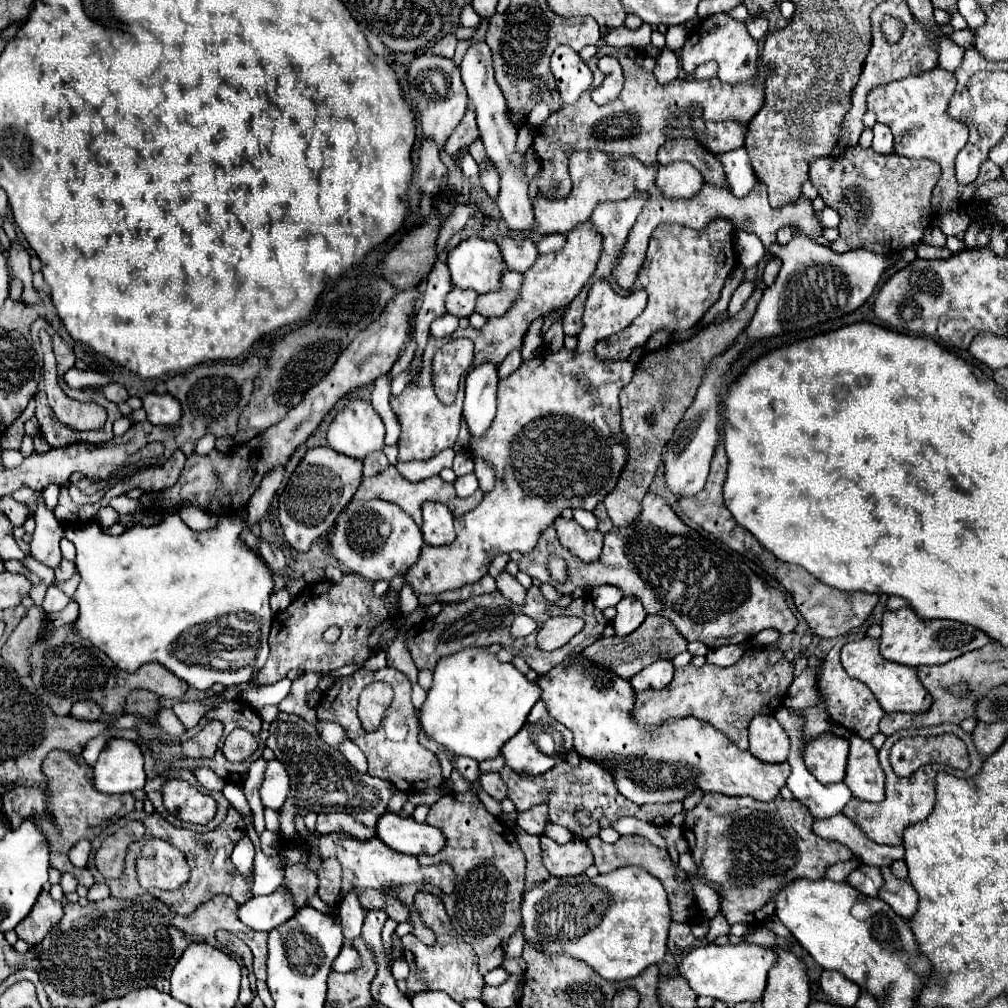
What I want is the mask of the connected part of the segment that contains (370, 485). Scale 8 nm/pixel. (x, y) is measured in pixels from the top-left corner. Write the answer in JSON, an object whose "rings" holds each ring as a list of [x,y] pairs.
{"rings":[[[388,466],[384,472],[376,474],[376,476],[370,476],[370,478],[364,478],[364,482],[360,484],[358,492],[354,494],[352,500],[372,500],[372,498],[380,498],[380,500],[388,500],[388,502],[394,502],[398,504],[406,514],[410,514],[414,518],[414,522],[420,526],[422,524],[422,504],[424,502],[442,502],[450,508],[452,514],[466,514],[470,512],[482,498],[482,492],[476,490],[472,496],[468,498],[458,498],[456,502],[456,494],[454,494],[454,484],[448,484],[444,482],[440,476],[432,476],[432,478],[426,478],[426,480],[420,480],[420,482],[410,482],[406,478],[400,476],[400,472],[396,470],[396,466]]]}

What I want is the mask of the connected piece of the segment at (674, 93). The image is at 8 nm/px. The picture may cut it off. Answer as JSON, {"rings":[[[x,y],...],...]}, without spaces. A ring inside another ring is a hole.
{"rings":[[[602,46],[598,48],[598,52],[592,57],[592,60],[588,62],[588,66],[592,70],[593,75],[600,75],[602,81],[603,73],[598,69],[597,63],[599,59],[605,55],[614,56],[622,70],[624,70],[624,88],[622,88],[622,94],[616,98],[616,102],[608,102],[604,106],[598,106],[594,104],[590,98],[590,92],[584,92],[582,98],[578,102],[572,104],[572,108],[560,108],[556,112],[550,114],[550,118],[542,124],[540,132],[536,134],[534,138],[534,144],[532,148],[536,150],[536,154],[540,156],[542,160],[542,176],[540,176],[540,188],[542,192],[544,190],[554,190],[558,196],[556,198],[564,198],[568,192],[570,192],[570,176],[568,176],[568,150],[602,150],[602,152],[608,152],[608,154],[614,154],[614,156],[622,156],[622,154],[632,154],[636,156],[640,162],[652,166],[656,162],[656,150],[666,142],[666,128],[690,128],[692,122],[690,122],[690,116],[688,114],[682,114],[678,118],[678,122],[674,124],[668,124],[668,116],[670,114],[678,114],[680,110],[692,110],[694,106],[700,106],[702,108],[702,120],[704,122],[718,122],[718,120],[732,120],[732,122],[738,122],[738,124],[748,124],[752,120],[752,116],[762,108],[764,104],[764,82],[766,78],[770,76],[772,72],[772,66],[760,66],[758,68],[758,74],[752,82],[742,82],[742,84],[724,84],[720,82],[716,76],[714,78],[708,78],[708,80],[676,80],[672,82],[670,86],[660,86],[654,78],[652,72],[646,72],[642,68],[642,60],[644,60],[644,52],[640,50],[634,50],[634,48],[612,48],[612,46]]]}

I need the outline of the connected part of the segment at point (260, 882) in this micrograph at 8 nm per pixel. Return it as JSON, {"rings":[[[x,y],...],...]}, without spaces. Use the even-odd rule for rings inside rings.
{"rings":[[[246,820],[246,836],[254,840],[256,846],[256,858],[254,858],[254,896],[270,894],[278,886],[282,886],[284,880],[284,866],[280,864],[280,858],[268,858],[260,852],[260,840],[254,832],[252,820]]]}

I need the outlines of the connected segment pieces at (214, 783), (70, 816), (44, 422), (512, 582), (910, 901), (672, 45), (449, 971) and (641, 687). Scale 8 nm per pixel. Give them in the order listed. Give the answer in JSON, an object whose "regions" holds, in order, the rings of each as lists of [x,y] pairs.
{"regions":[[[[196,768],[194,774],[196,774],[198,782],[202,786],[206,786],[208,790],[222,790],[222,786],[226,784],[226,781],[218,778],[210,768]]],[[[54,750],[46,756],[44,764],[44,776],[46,776],[46,790],[40,786],[28,786],[28,788],[14,788],[2,796],[2,812],[8,818],[10,826],[16,828],[28,814],[34,814],[36,818],[42,816],[42,810],[52,812],[52,824],[44,822],[42,830],[44,836],[50,842],[50,866],[60,872],[72,872],[78,880],[78,884],[90,888],[94,884],[94,878],[88,870],[72,866],[68,860],[68,850],[80,841],[81,838],[90,836],[90,829],[104,827],[114,823],[118,819],[130,814],[134,810],[134,796],[132,794],[102,794],[94,788],[94,776],[90,768],[88,778],[88,764],[82,756],[66,754],[60,750]]],[[[38,390],[34,398],[36,398],[36,418],[38,418],[38,422],[40,422],[40,434],[44,436],[44,440],[46,440],[52,448],[68,446],[68,444],[76,444],[76,442],[88,442],[88,444],[108,442],[108,440],[114,436],[114,434],[112,434],[112,424],[114,424],[114,420],[118,420],[118,418],[122,416],[116,404],[112,404],[112,402],[102,402],[102,404],[106,404],[106,410],[108,410],[108,420],[106,420],[106,424],[104,424],[104,430],[96,430],[96,432],[76,432],[76,430],[64,426],[60,420],[54,418],[54,412],[52,412],[52,408],[50,408],[48,402],[46,402],[44,390]]],[[[506,570],[500,572],[500,576],[496,578],[496,586],[498,586],[498,590],[500,590],[508,600],[514,598],[514,596],[518,596],[518,580],[516,580],[514,576],[510,576]]],[[[882,866],[880,872],[884,884],[878,892],[878,898],[886,902],[896,914],[902,914],[902,918],[910,918],[918,908],[918,894],[906,880],[896,878],[890,866]]],[[[672,26],[666,32],[666,48],[672,52],[678,52],[688,38],[688,30],[684,26]]],[[[420,892],[416,896],[416,908],[418,908],[422,920],[428,924],[428,928],[434,930],[436,944],[426,946],[414,936],[404,936],[402,938],[404,956],[406,956],[406,962],[410,966],[410,976],[406,978],[408,994],[424,992],[424,990],[444,990],[456,1002],[462,1002],[466,998],[480,998],[484,978],[478,972],[478,956],[474,954],[470,944],[466,944],[462,938],[456,938],[456,936],[446,932],[446,928],[444,928],[444,924],[440,920],[440,916],[444,914],[444,908],[440,906],[440,900],[436,896],[432,896],[432,894]]],[[[658,660],[650,666],[646,666],[644,670],[640,670],[638,674],[634,674],[630,678],[630,684],[636,692],[644,692],[644,690],[662,690],[670,684],[674,674],[674,666],[670,660]]]]}

